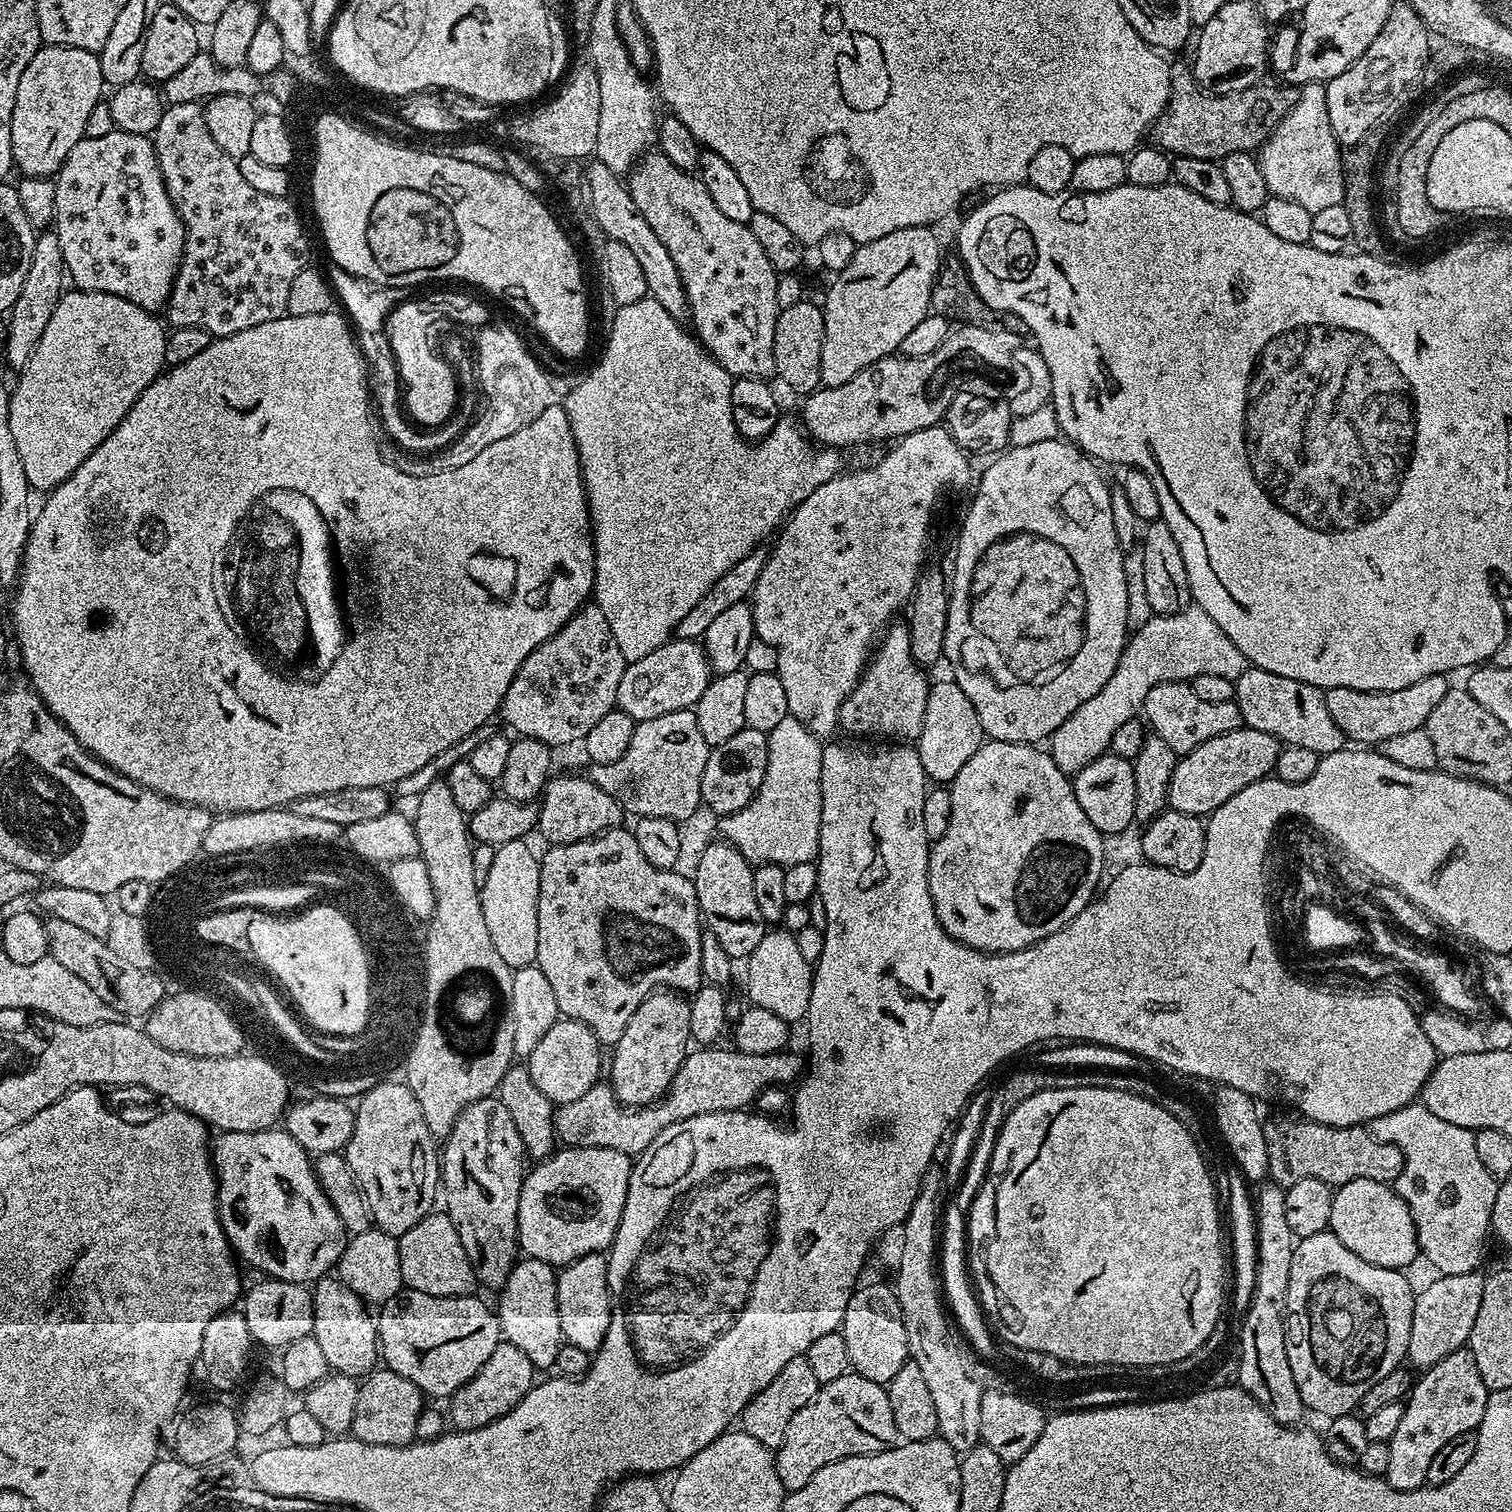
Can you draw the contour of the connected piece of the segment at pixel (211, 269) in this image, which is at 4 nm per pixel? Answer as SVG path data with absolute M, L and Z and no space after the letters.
M168 104L151 137L168 197L184 224L184 253L180 269L168 295L167 323L172 328L198 326L214 338L262 326L262 322L285 315L290 298L290 285L309 263L308 236L304 224L291 204L291 199L261 194L242 178L237 157L226 154L210 134L203 111L196 104Z

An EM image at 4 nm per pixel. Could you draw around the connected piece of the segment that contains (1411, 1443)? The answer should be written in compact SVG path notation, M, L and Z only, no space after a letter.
M1466 1346L1454 1350L1454 1354L1446 1354L1433 1368L1423 1369L1406 1397L1404 1413L1397 1418L1396 1429L1387 1437L1390 1462L1383 1479L1394 1486L1394 1490L1403 1492L1425 1487L1426 1470L1430 1470L1434 1454L1438 1454L1450 1438L1475 1432L1480 1427L1482 1414L1486 1414L1488 1393L1478 1362L1474 1362L1474 1354Z

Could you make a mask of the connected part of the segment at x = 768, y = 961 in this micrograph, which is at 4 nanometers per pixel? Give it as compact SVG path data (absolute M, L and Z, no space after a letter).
M787 930L765 931L762 942L758 942L758 946L754 946L752 953L746 957L746 964L748 964L748 996L752 999L749 1001L755 1007L770 1010L770 1014L778 1014L778 1018L789 1022L803 1021L807 1017L814 968L811 963L802 958L802 953L798 950L798 942L792 932Z

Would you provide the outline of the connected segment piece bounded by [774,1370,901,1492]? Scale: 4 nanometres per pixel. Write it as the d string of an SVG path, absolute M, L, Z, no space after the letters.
M850 1370L842 1378L834 1378L834 1382L821 1384L814 1399L790 1418L786 1438L782 1438L782 1446L774 1452L778 1478L788 1492L802 1490L830 1462L878 1454L899 1443L901 1438L894 1426L887 1387Z

